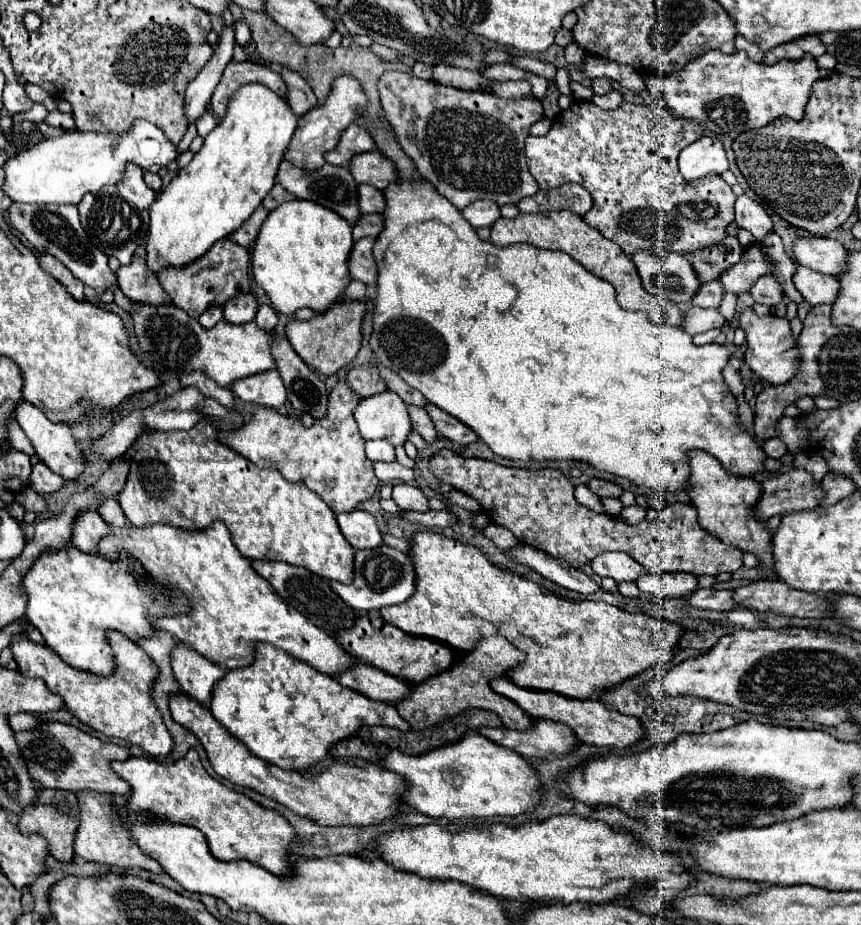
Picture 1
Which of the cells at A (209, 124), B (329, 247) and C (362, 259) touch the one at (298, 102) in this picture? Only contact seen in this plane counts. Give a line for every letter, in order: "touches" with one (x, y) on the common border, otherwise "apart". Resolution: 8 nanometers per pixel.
A: apart
B: apart
C: apart

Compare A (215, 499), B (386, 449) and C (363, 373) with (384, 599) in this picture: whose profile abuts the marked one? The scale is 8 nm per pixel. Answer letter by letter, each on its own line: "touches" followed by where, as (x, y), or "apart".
A: touches (353, 573)
B: apart
C: apart

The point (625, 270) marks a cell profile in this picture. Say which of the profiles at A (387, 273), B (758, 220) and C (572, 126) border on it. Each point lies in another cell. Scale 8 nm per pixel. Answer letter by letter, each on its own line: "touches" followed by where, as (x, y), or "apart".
A: touches (590, 273)
B: apart
C: touches (606, 237)

